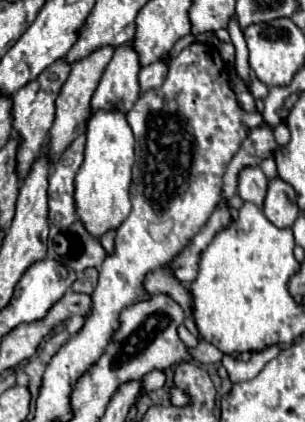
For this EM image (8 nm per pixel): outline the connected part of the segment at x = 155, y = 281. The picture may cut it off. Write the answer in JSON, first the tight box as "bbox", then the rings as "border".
{"bbox":[144,269,192,311],"border":[[[156,269],[146,277],[144,285],[148,293],[168,293],[168,297],[172,297],[184,311],[192,309],[190,291],[184,289],[184,285],[180,285],[180,281],[176,281],[176,277],[168,273],[168,269]]]}

